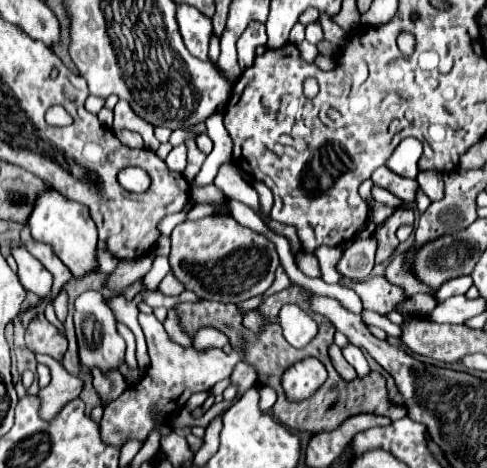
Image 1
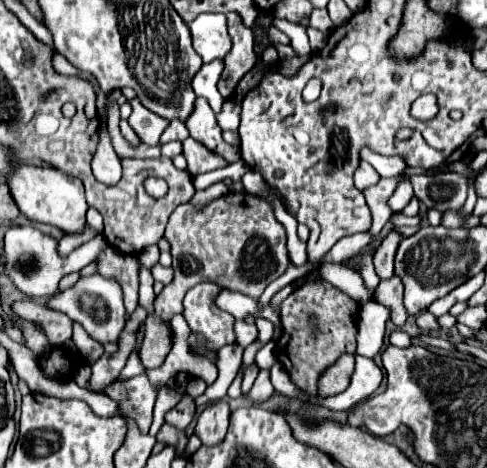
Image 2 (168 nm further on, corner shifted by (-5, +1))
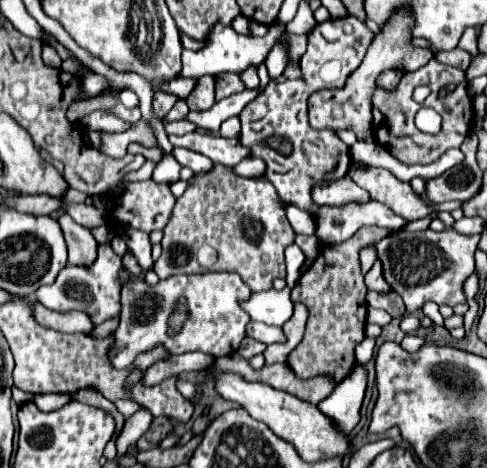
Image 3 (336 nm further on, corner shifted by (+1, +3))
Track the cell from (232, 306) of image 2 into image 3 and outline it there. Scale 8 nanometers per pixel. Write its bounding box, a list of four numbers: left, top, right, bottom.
[244,288,292,326]

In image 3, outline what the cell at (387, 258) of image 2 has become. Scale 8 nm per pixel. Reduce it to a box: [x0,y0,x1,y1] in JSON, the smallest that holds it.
[366,260,392,294]

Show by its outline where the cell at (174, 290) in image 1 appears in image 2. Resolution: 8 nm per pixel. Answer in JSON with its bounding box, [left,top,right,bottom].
[152,264,174,286]

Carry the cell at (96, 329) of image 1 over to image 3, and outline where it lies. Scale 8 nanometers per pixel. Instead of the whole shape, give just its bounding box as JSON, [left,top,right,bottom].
[36,242,122,326]

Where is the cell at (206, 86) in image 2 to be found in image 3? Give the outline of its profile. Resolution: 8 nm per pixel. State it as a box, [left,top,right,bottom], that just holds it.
[160,78,196,100]

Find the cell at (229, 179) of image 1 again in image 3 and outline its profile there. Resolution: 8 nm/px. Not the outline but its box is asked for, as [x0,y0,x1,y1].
[186,76,214,110]

